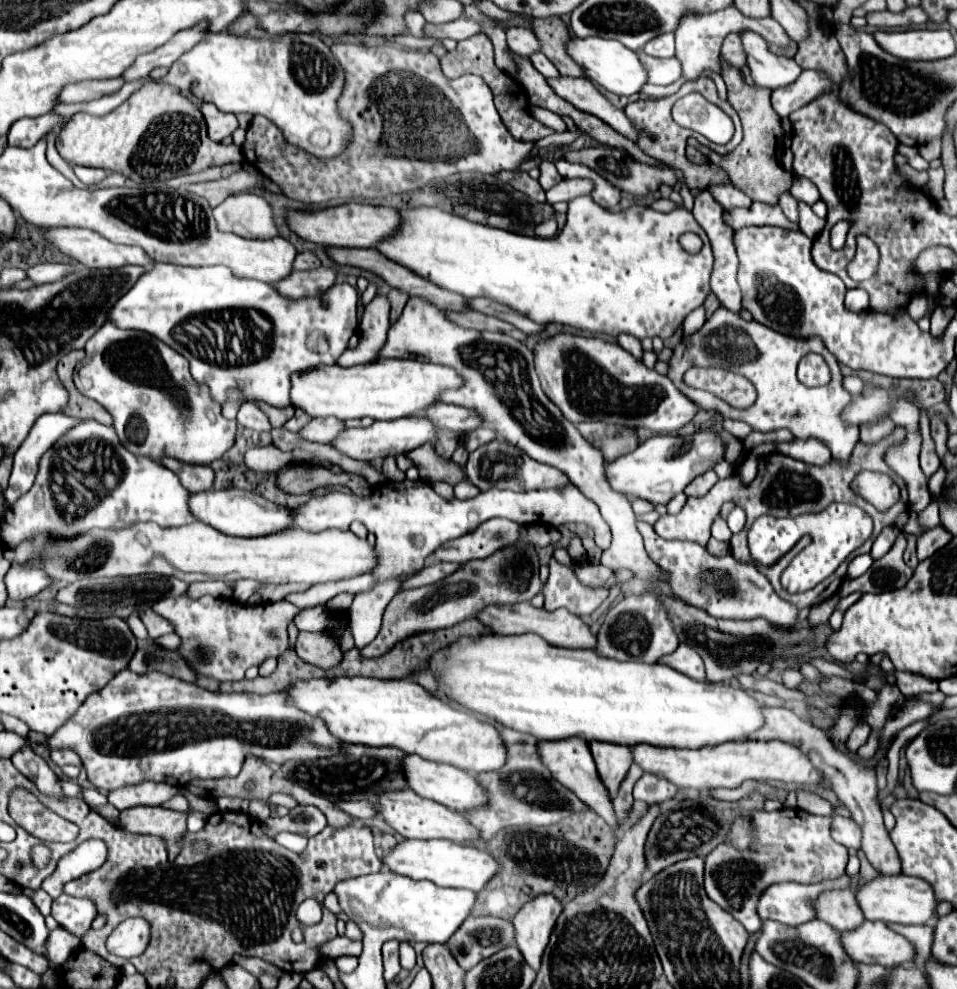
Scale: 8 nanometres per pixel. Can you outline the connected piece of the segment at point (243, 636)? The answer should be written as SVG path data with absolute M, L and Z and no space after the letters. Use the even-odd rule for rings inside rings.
M213 596L167 598L159 600L153 610L175 626L175 632L183 640L179 652L195 668L195 672L213 676L219 682L243 680L247 668L261 664L269 656L277 658L283 654L287 650L287 624L299 612L299 608L287 600L243 606L235 600ZM271 632L277 632L277 636L271 636Z

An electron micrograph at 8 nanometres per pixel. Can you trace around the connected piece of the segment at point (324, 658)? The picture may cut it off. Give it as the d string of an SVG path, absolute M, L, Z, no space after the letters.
M299 632L297 656L303 662L323 670L335 668L343 660L339 642L331 634L325 634L325 632Z

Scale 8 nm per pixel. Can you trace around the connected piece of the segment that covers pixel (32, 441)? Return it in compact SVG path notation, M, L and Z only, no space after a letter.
M47 414L35 422L35 428L31 428L31 436L27 436L27 440L15 452L9 486L3 492L3 498L7 504L13 504L21 494L25 494L33 486L41 456L65 432L69 432L73 426L77 426L81 422L83 420L79 420L79 418L75 418L75 422L73 422L73 418L67 414Z

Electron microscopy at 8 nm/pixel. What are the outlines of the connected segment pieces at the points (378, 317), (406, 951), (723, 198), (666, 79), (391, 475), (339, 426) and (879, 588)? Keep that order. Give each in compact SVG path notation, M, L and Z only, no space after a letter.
M377 294L363 310L361 318L361 332L359 332L359 346L355 350L345 350L343 356L337 360L339 366L349 368L357 364L367 364L375 360L375 352L385 344L387 330L389 330L389 298L385 294Z
M399 942L399 956L401 956L401 966L405 970L411 970L415 966L415 950L409 942Z
M723 182L723 184L711 184L707 188L715 200L719 200L719 204L723 204L725 211L732 210L739 207L747 207L752 204L752 200L743 192L731 184L731 182Z
M639 50L639 56L643 56L643 62L647 64L649 70L649 82L651 84L661 84L661 86L669 86L673 82L677 82L681 78L681 62L673 56L669 60L661 60L661 58L653 58L647 56Z
M385 458L383 462L383 474L387 476L387 480L403 480L405 478L405 472L401 472L397 466L395 466L395 458Z
M329 416L329 418L313 418L299 434L311 442L331 444L343 430L345 430L343 420Z
M901 532L893 544L893 548L879 560L873 562L873 566L855 580L845 580L839 588L841 596L849 596L851 592L871 592L881 594L887 590L903 588L911 576L913 570L903 562L903 552L907 548L907 538Z

